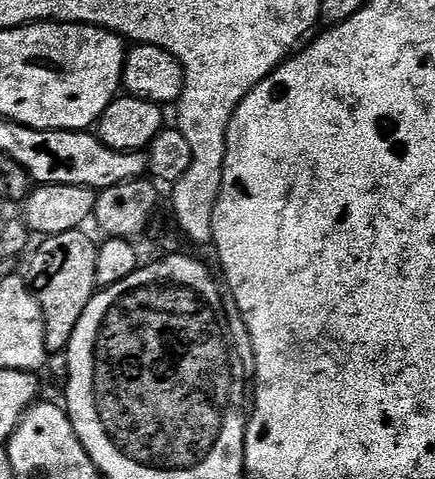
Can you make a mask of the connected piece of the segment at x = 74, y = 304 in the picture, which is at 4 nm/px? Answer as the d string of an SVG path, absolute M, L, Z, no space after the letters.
M80 229L44 237L41 242L40 246L39 244L35 246L36 254L35 249L31 254L32 262L28 265L26 277L45 317L45 343L48 352L63 353L74 335L74 327L78 327L78 319L82 319L82 311L86 311L90 299L98 291L96 284L98 245Z

